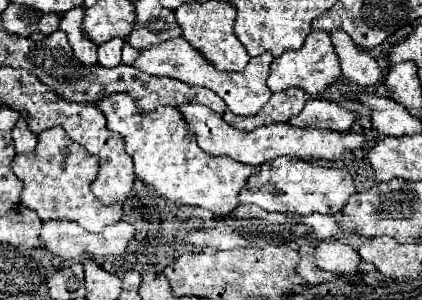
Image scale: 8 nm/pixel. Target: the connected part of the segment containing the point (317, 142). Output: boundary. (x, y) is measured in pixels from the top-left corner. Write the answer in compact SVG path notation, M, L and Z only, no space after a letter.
M186 103L180 105L178 111L182 113L182 119L190 127L190 131L196 135L198 145L202 151L220 157L228 155L234 161L246 163L246 165L262 165L274 157L286 155L286 157L298 157L298 159L310 159L310 157L322 157L322 159L338 159L348 151L354 151L366 143L366 137L360 133L332 133L322 129L300 129L292 127L288 123L278 125L266 125L258 127L254 131L240 131L222 121L218 113L214 113L208 107L202 107L198 103Z

